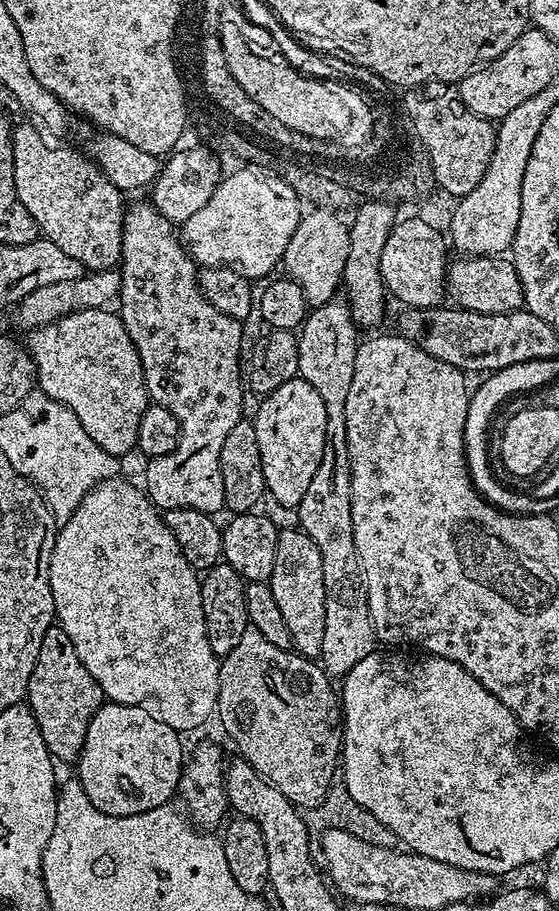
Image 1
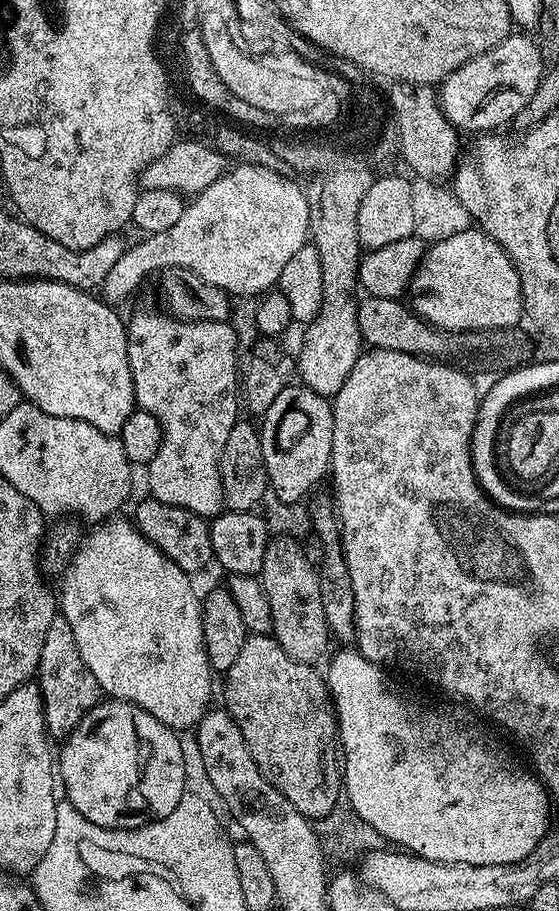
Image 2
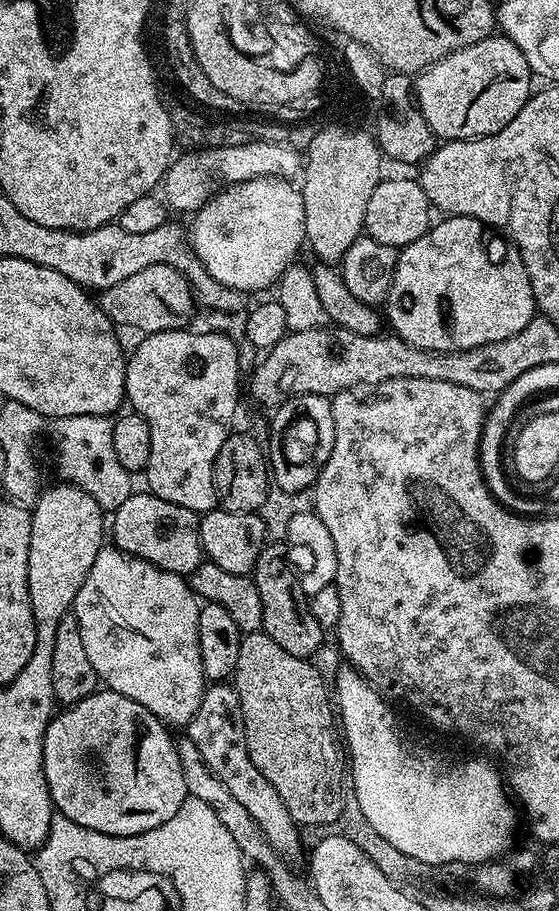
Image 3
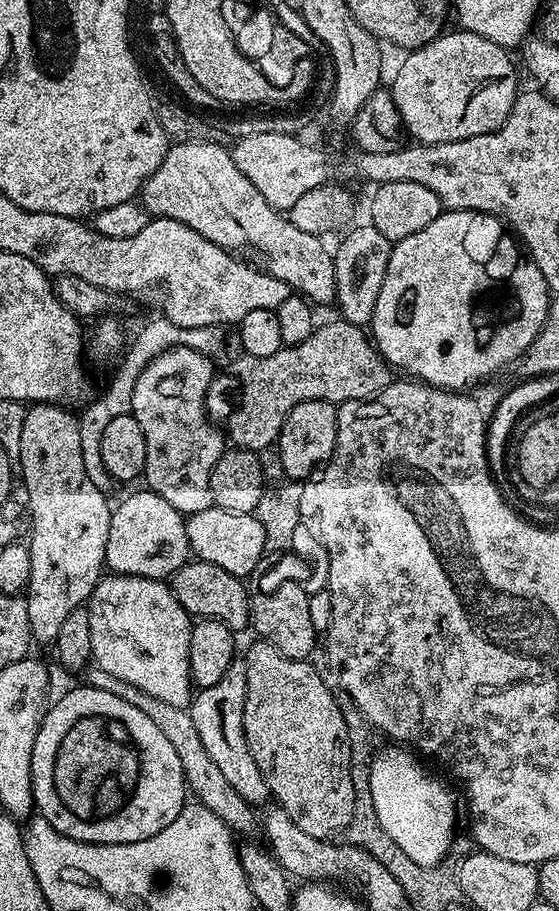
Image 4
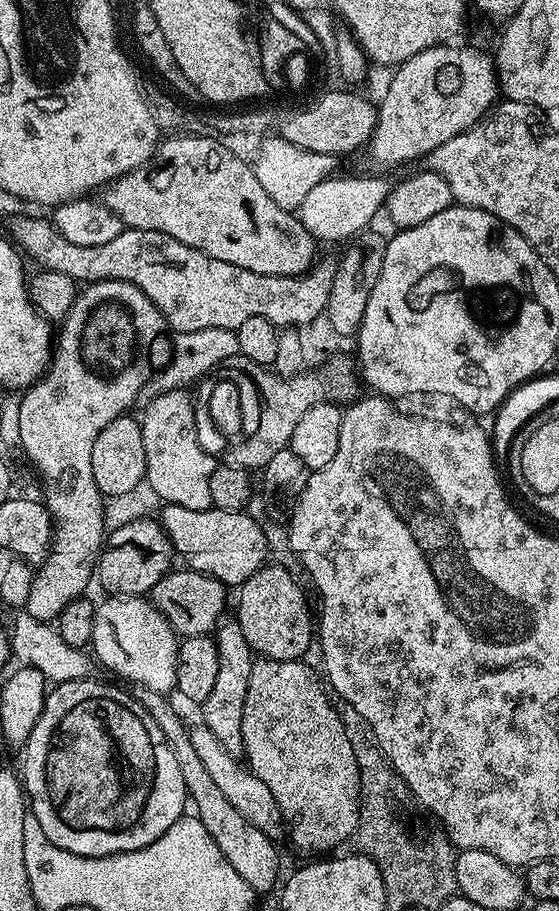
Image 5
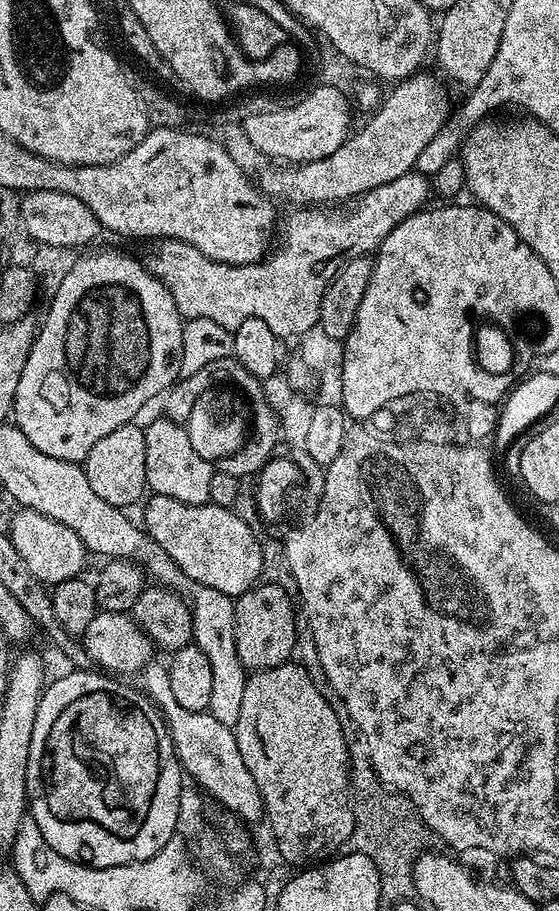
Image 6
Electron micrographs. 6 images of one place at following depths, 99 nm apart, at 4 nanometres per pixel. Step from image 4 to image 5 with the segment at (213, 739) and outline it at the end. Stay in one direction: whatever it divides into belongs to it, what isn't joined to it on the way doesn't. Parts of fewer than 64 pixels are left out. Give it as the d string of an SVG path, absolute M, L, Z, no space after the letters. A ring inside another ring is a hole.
M228 618L217 627L214 639L218 646L218 678L214 681L214 690L210 698L202 705L204 711L203 727L218 738L218 742L233 754L244 751L242 742L242 710L246 710L246 689L250 686L250 670L254 663L252 647L246 642L246 634L242 634L242 626L234 618Z

